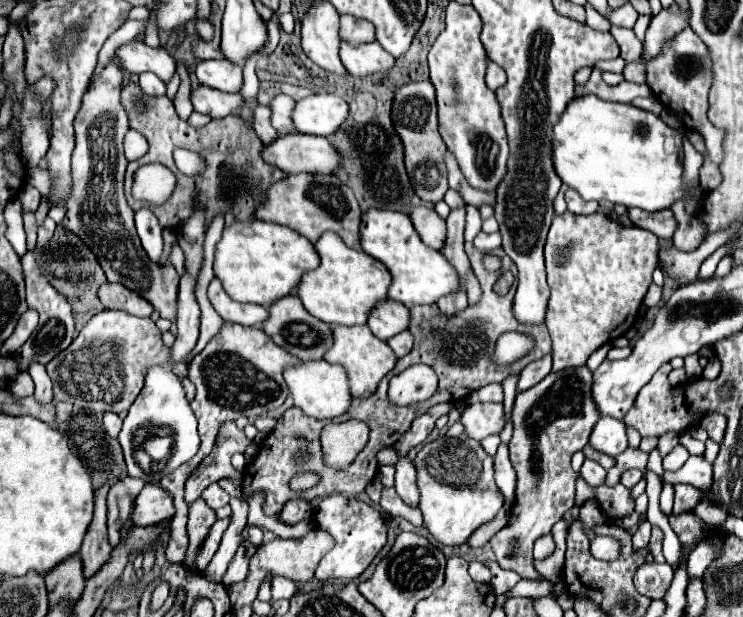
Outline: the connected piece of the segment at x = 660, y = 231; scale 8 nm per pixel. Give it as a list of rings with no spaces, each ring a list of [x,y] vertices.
[[[629,208],[629,218],[635,226],[641,226],[649,232],[653,232],[657,238],[673,238],[677,230],[677,220],[671,210],[661,212],[645,212],[639,208]]]

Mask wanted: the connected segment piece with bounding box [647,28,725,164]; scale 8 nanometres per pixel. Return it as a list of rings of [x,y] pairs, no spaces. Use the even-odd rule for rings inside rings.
[[[691,28],[681,30],[673,40],[669,40],[669,44],[665,44],[665,52],[661,52],[657,60],[647,62],[647,84],[665,108],[671,108],[687,118],[689,128],[697,130],[705,138],[705,146],[711,160],[721,164],[723,160],[721,144],[725,132],[721,132],[721,128],[715,128],[707,118],[709,110],[707,96],[709,88],[713,86],[713,62],[709,60],[709,50],[705,48],[703,40]]]

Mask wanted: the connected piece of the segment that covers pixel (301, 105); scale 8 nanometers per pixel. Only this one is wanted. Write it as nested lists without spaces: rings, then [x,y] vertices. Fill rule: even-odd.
[[[313,94],[297,102],[293,112],[295,128],[301,134],[331,136],[349,116],[349,106],[335,94]]]

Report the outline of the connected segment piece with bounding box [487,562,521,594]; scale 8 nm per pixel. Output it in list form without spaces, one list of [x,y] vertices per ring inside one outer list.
[[[487,562],[487,568],[493,572],[491,586],[493,586],[495,594],[505,594],[505,592],[509,592],[509,590],[521,580],[521,576],[517,576],[517,572],[501,570],[501,566],[499,566],[497,562]]]

